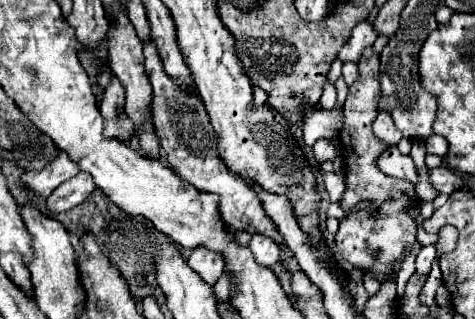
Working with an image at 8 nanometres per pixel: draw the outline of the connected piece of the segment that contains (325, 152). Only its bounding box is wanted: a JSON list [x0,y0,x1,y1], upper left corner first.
[313,138,337,166]

